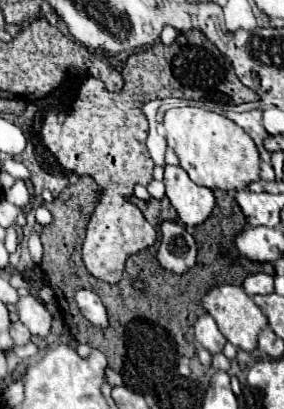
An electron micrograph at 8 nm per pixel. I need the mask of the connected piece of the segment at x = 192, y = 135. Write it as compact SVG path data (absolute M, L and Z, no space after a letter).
M180 105L180 109L170 109L165 113L158 124L154 119L150 119L149 128L153 126L154 129L154 124L157 125L161 139L162 137L166 139L167 149L174 149L174 153L180 159L180 167L188 173L188 177L196 185L204 185L208 189L232 191L232 189L244 189L260 179L258 149L250 139L250 135L246 135L246 131L242 131L242 127L238 127L234 121L196 106Z

